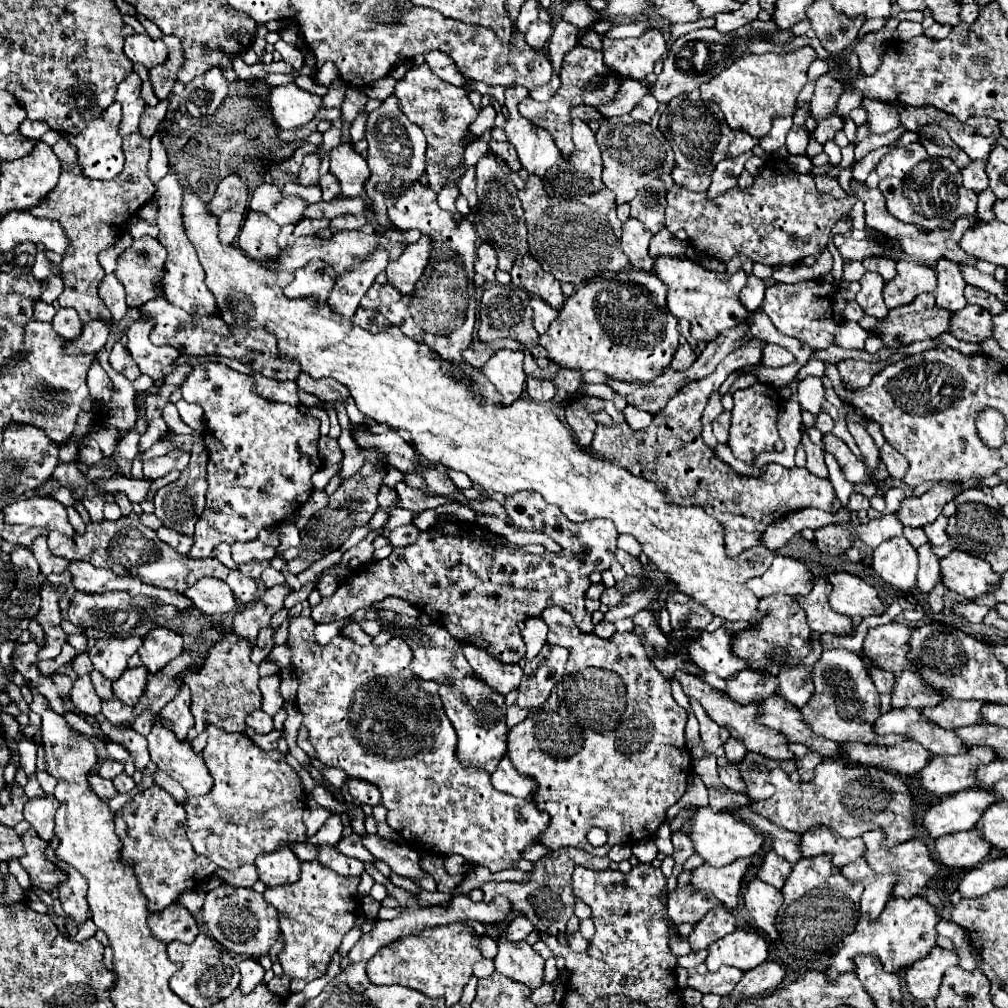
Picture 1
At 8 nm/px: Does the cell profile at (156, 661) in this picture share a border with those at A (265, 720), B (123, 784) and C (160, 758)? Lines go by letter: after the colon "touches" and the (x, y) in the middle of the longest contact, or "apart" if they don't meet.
A: apart
B: apart
C: apart

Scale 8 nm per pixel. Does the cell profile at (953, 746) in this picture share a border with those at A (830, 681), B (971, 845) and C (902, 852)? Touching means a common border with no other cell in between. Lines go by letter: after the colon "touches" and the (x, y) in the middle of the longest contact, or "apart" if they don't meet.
A: touches (888, 734)
B: apart
C: apart

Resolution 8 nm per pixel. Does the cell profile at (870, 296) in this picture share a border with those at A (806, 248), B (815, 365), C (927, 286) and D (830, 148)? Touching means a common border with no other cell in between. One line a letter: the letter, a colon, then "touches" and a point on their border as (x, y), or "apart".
A: apart
B: apart
C: touches (883, 298)
D: apart

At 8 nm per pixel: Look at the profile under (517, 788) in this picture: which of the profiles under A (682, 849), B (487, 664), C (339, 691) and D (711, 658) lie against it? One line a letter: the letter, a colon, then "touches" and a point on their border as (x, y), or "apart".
A: apart
B: apart
C: touches (505, 792)
D: apart

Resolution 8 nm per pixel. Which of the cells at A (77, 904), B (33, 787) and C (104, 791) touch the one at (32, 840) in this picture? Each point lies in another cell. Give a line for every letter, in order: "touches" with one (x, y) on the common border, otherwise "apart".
A: touches (56, 865)
B: apart
C: apart

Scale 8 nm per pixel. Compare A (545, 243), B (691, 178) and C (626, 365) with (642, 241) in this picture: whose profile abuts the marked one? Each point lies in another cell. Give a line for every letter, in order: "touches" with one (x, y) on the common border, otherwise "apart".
A: touches (622, 249)
B: apart
C: touches (640, 270)

